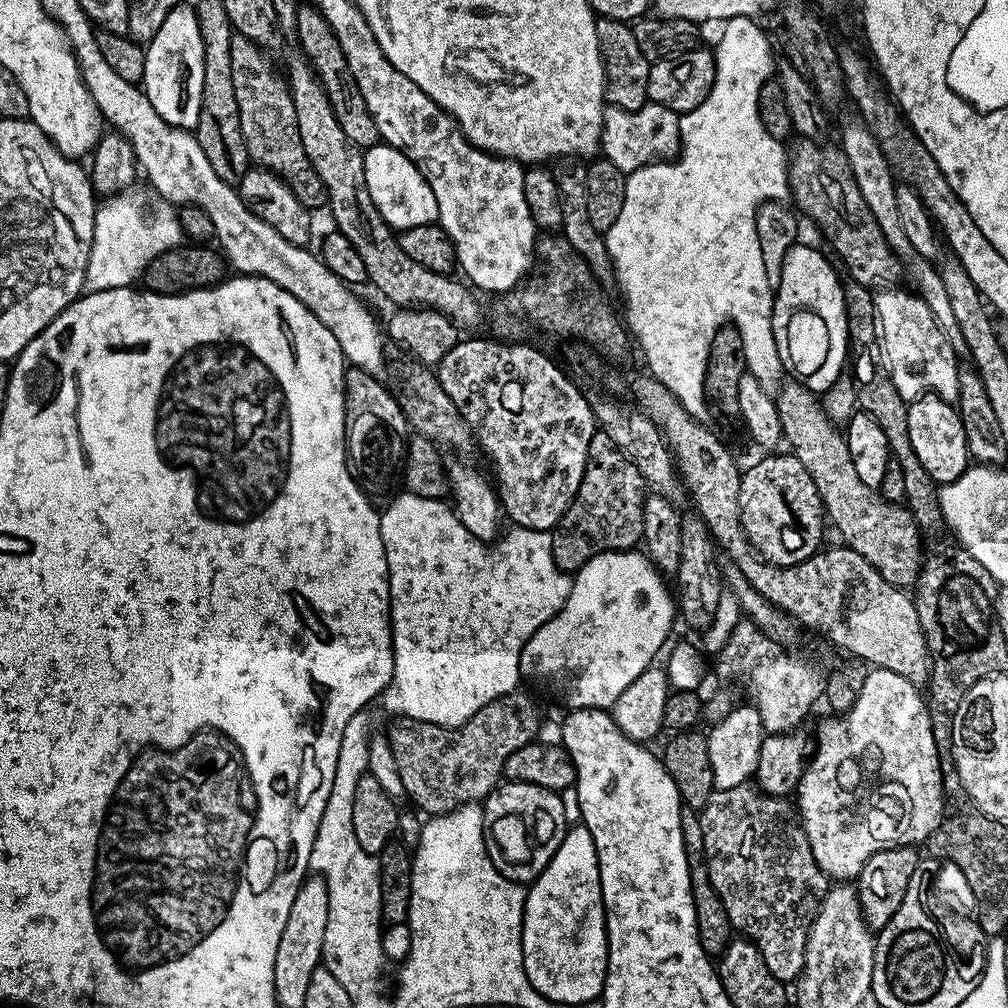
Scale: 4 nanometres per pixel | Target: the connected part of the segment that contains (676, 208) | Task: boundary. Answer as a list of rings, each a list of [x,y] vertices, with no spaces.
[[[735,16],[723,25],[724,33],[721,34],[720,41],[714,44],[716,77],[712,83],[710,94],[704,99],[702,106],[698,106],[680,116],[680,151],[678,155],[669,160],[653,161],[627,175],[624,183],[622,210],[619,211],[618,218],[615,219],[610,230],[604,234],[607,242],[607,252],[610,254],[612,262],[615,283],[618,282],[621,290],[625,293],[626,318],[624,317],[624,320],[635,341],[637,338],[640,344],[649,366],[647,368],[649,373],[656,380],[662,382],[678,398],[680,405],[688,414],[701,422],[706,420],[708,408],[710,409],[704,388],[710,346],[713,344],[714,334],[720,328],[725,327],[727,323],[731,322],[739,337],[742,338],[747,373],[758,378],[764,392],[775,393],[784,378],[783,364],[773,334],[772,297],[774,292],[773,289],[767,286],[766,271],[762,264],[762,253],[758,244],[758,234],[755,233],[755,212],[762,203],[768,201],[784,202],[789,199],[789,157],[786,155],[786,148],[784,152],[785,145],[779,140],[770,138],[770,134],[766,134],[766,126],[762,126],[762,118],[758,114],[758,94],[764,83],[773,75],[774,60],[772,64],[772,48],[768,45],[768,36],[755,24],[756,22],[751,16]]]

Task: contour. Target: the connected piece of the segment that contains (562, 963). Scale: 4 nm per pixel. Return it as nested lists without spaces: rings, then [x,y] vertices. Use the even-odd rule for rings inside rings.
[[[569,827],[554,858],[527,889],[522,926],[526,974],[532,985],[557,1006],[582,1006],[603,993],[608,973],[608,927],[604,914],[594,838],[586,827]]]

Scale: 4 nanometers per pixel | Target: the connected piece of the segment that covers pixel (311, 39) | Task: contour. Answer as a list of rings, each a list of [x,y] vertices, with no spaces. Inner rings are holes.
[[[301,3],[296,9],[295,39],[300,39],[299,51],[310,62],[324,88],[326,98],[330,98],[330,110],[334,110],[334,118],[338,118],[338,126],[346,133],[346,138],[361,150],[367,150],[381,143],[380,131],[376,120],[366,106],[366,98],[362,98],[362,90],[358,90],[358,82],[346,62],[346,54],[342,54],[342,46],[326,18],[317,10],[315,3]]]

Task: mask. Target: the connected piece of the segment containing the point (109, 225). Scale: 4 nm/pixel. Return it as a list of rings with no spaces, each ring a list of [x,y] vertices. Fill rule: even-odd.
[[[134,191],[117,192],[97,207],[94,238],[84,275],[85,293],[133,287],[158,254],[185,243],[184,227],[180,224],[177,209],[159,198],[144,204],[148,200],[147,194]]]

